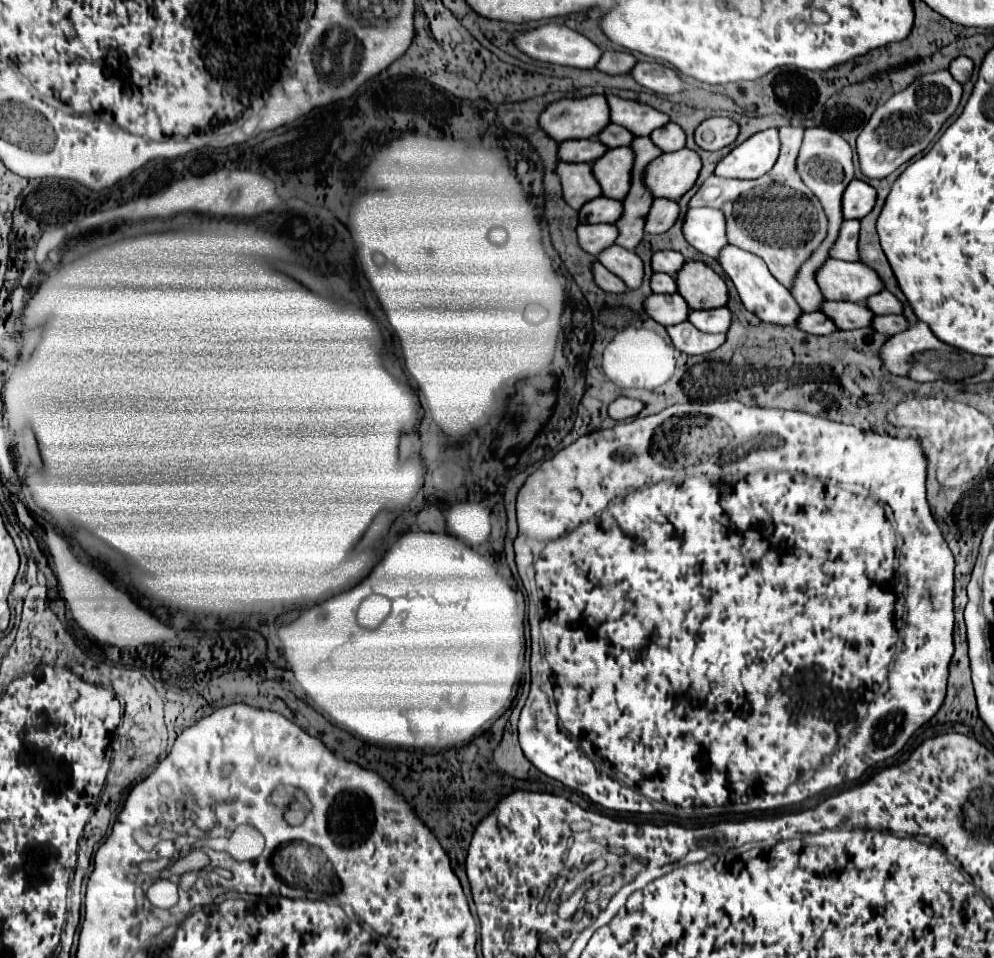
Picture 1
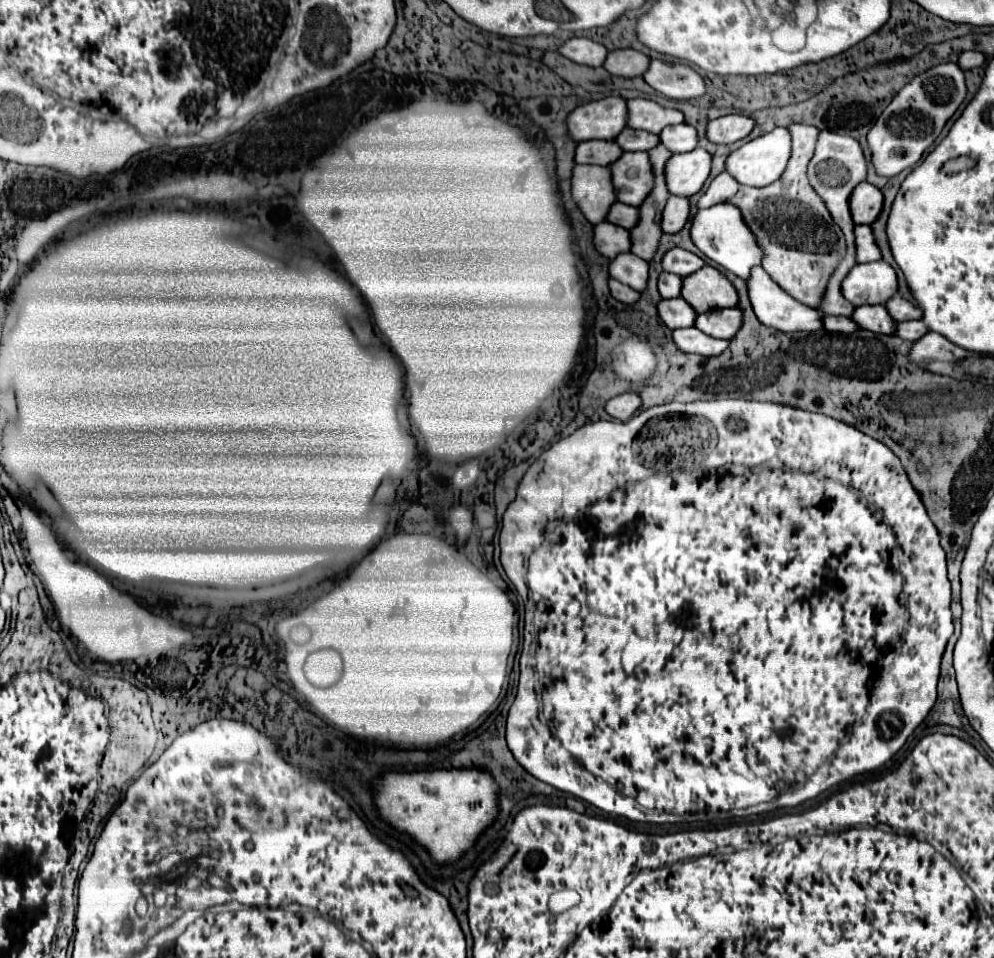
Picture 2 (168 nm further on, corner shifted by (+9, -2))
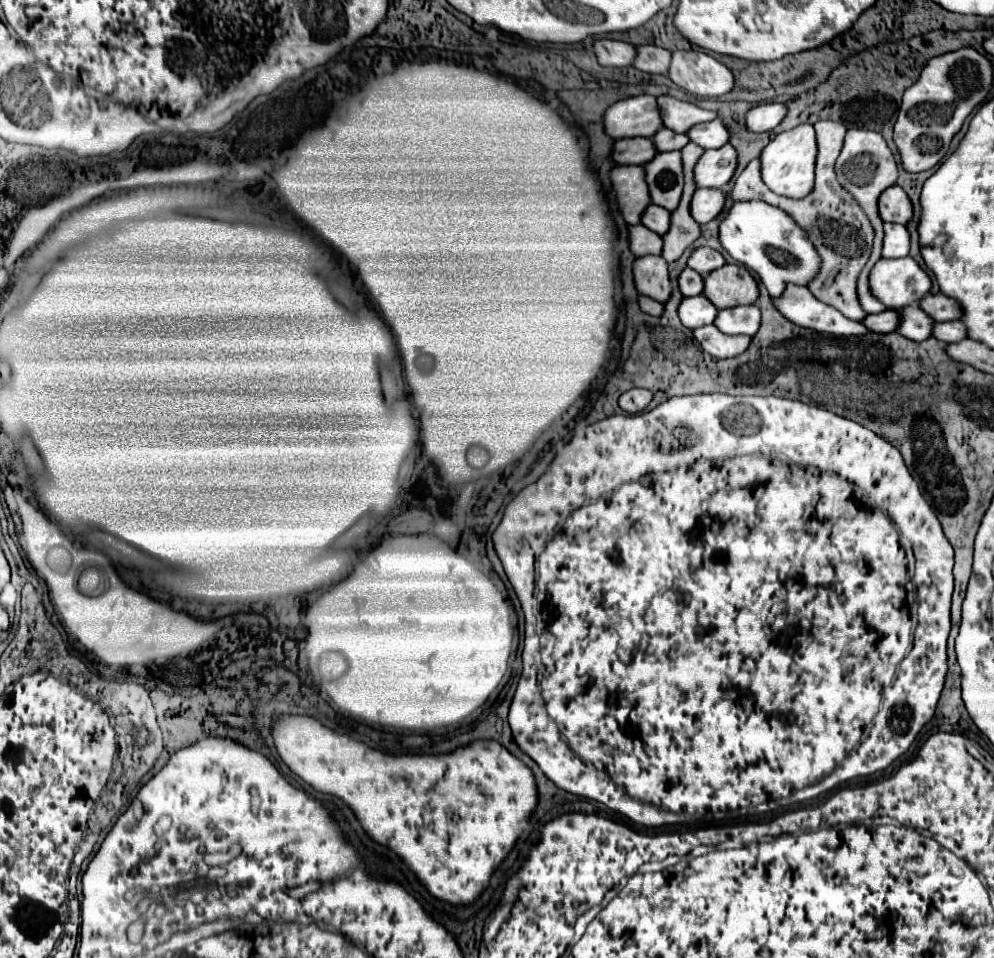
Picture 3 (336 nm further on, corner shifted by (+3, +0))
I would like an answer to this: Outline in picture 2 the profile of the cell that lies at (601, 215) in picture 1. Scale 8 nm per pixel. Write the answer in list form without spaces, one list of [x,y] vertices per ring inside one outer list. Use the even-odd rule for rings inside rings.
[[[615,203],[609,211],[609,217],[607,217],[607,221],[621,225],[625,229],[631,229],[631,225],[635,225],[637,219],[639,219],[639,207],[631,207],[625,203]]]

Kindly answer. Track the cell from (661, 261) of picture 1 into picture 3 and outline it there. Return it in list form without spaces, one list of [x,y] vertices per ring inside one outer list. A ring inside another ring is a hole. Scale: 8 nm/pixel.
[[[699,247],[699,249],[695,249],[695,251],[689,255],[687,265],[689,265],[691,269],[695,269],[701,277],[705,277],[705,275],[709,275],[713,269],[723,267],[723,265],[725,265],[725,259],[723,259],[721,253],[717,253],[717,251],[711,249],[711,247]]]

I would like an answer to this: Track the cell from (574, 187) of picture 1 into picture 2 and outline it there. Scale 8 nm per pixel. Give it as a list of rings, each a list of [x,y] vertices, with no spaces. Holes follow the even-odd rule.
[[[577,165],[573,171],[573,199],[585,213],[585,217],[597,225],[597,221],[605,221],[611,205],[617,201],[613,179],[611,179],[611,169],[609,167],[597,167],[597,165]]]

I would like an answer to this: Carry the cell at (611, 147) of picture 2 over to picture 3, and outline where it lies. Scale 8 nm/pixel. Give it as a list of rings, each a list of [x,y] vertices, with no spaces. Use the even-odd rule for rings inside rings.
[[[631,137],[631,139],[617,139],[611,149],[611,159],[615,165],[643,165],[647,159],[655,155],[655,147],[647,137]]]

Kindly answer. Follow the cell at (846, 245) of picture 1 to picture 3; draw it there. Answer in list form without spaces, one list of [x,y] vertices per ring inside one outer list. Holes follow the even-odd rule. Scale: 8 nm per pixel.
[[[885,223],[883,227],[883,257],[905,257],[909,255],[909,233],[905,225],[895,225],[895,223]]]

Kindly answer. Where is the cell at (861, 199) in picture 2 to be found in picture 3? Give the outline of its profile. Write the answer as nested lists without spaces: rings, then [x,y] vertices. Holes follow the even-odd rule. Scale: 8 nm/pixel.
[[[897,185],[887,187],[879,195],[877,209],[879,209],[879,217],[883,221],[901,223],[901,225],[905,225],[911,219],[911,213],[913,213],[913,207],[911,207],[911,201],[909,201],[907,193]]]

